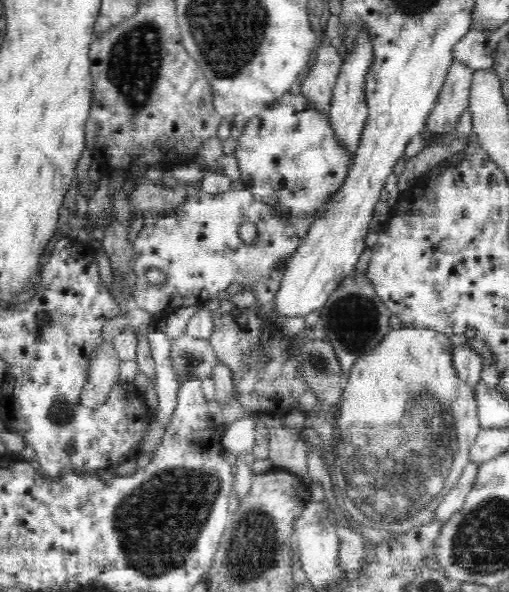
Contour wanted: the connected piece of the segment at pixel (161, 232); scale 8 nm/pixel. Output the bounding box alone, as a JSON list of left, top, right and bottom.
[132,182,302,318]

